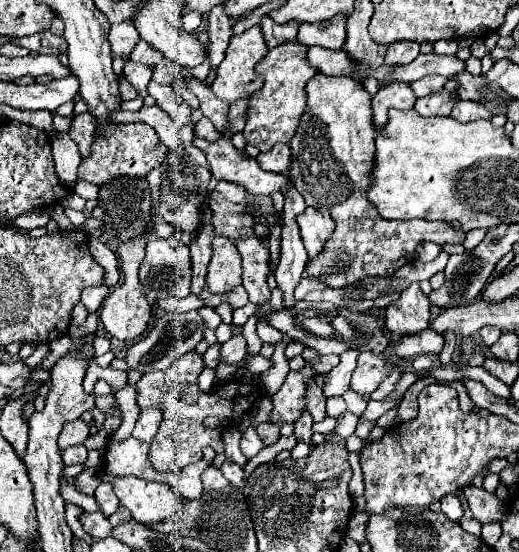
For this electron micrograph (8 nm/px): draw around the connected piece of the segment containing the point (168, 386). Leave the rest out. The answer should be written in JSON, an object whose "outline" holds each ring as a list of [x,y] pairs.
{"outline":[[[195,351],[179,357],[169,369],[145,373],[137,383],[137,403],[141,409],[159,405],[163,409],[163,421],[157,431],[157,437],[151,443],[151,463],[159,471],[179,471],[189,463],[195,463],[203,457],[203,447],[213,447],[217,453],[223,451],[223,437],[219,431],[209,431],[203,427],[205,417],[217,416],[232,423],[233,419],[243,417],[253,409],[253,403],[259,395],[259,389],[251,383],[227,381],[215,389],[215,393],[203,393],[197,387],[197,377],[203,371],[201,355]]]}

